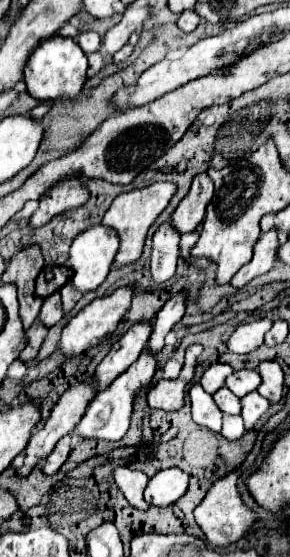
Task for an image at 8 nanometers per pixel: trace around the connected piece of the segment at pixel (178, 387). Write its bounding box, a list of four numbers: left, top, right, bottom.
[146,345,202,411]

